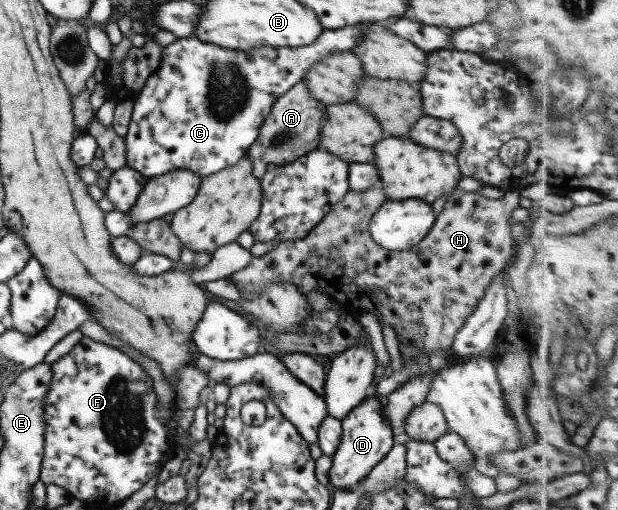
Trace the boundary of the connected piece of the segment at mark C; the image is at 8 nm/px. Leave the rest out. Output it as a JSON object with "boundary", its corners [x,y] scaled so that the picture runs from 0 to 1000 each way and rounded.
{"boundary":[[[574,45],[571,53],[557,51],[542,59],[523,59],[516,73],[510,75],[506,84],[495,90],[472,92],[416,92],[413,96],[403,96],[403,100],[380,100],[380,96],[367,96],[367,92],[351,92],[351,88],[341,88],[341,84],[332,84],[319,73],[306,73],[290,76],[286,75],[280,84],[269,88],[261,98],[261,114],[257,114],[257,129],[251,141],[248,141],[238,157],[233,159],[228,178],[225,178],[217,192],[214,192],[214,216],[210,222],[210,235],[206,243],[206,259],[202,259],[201,282],[202,282],[202,320],[207,329],[215,329],[236,349],[246,349],[256,343],[265,343],[272,335],[296,329],[303,331],[312,341],[320,345],[337,345],[359,333],[364,327],[374,327],[380,324],[387,312],[393,310],[401,294],[401,288],[413,276],[417,263],[417,253],[429,233],[430,225],[439,214],[442,200],[456,184],[461,182],[471,169],[476,169],[484,161],[490,145],[497,143],[497,133],[506,125],[506,122],[516,122],[516,118],[526,114],[529,106],[542,104],[542,98],[568,100],[571,86],[578,82],[578,76],[587,73],[587,61],[592,53],[592,45]]]}

